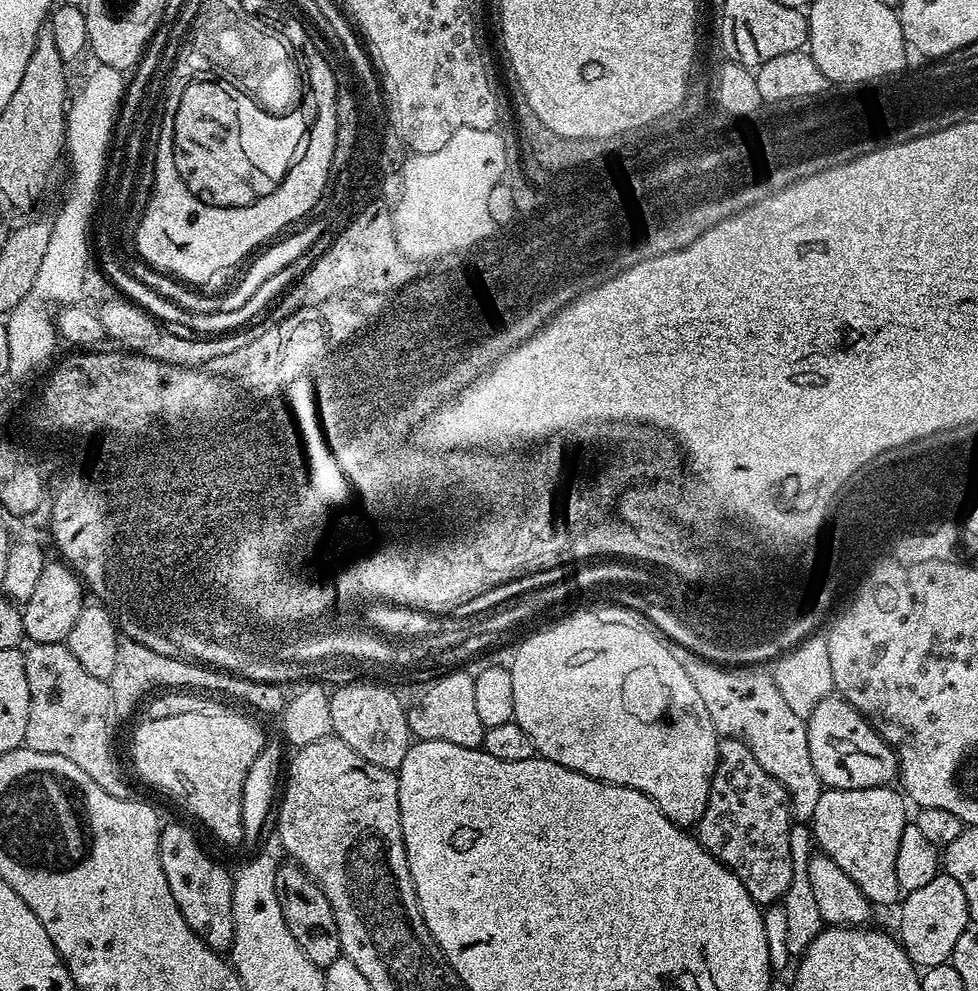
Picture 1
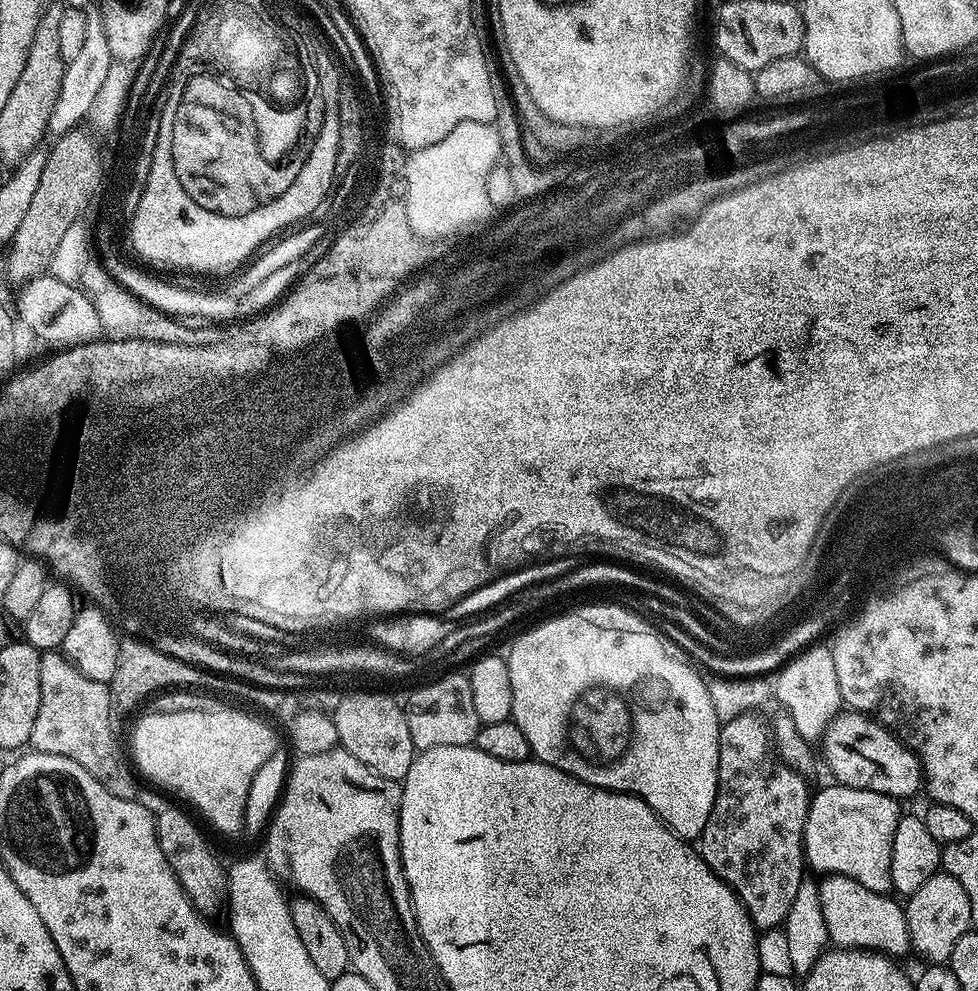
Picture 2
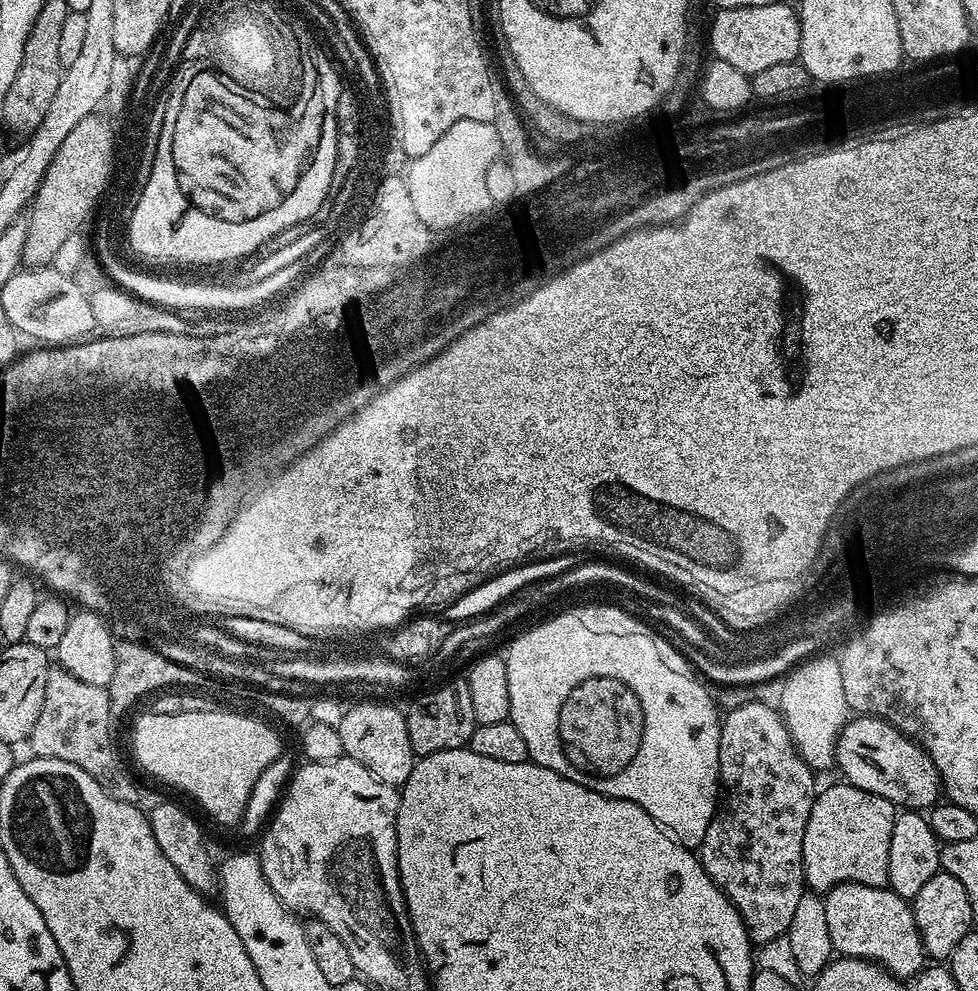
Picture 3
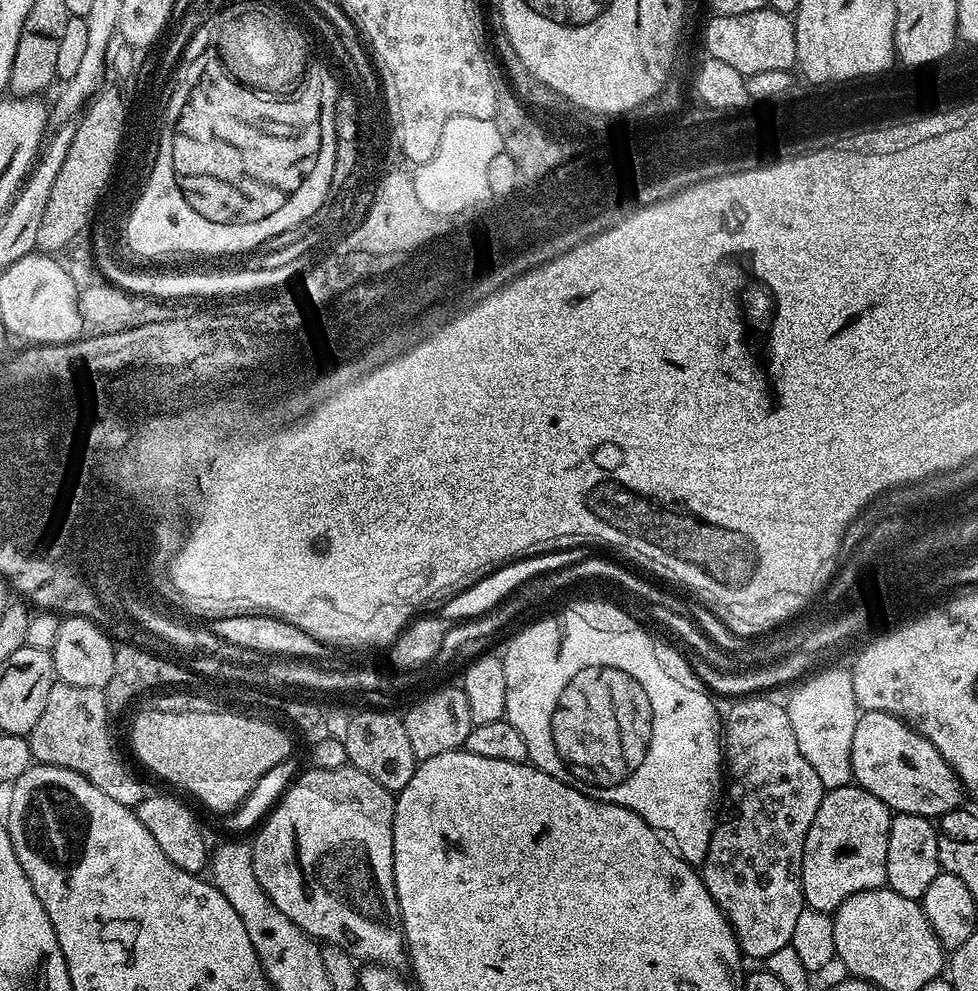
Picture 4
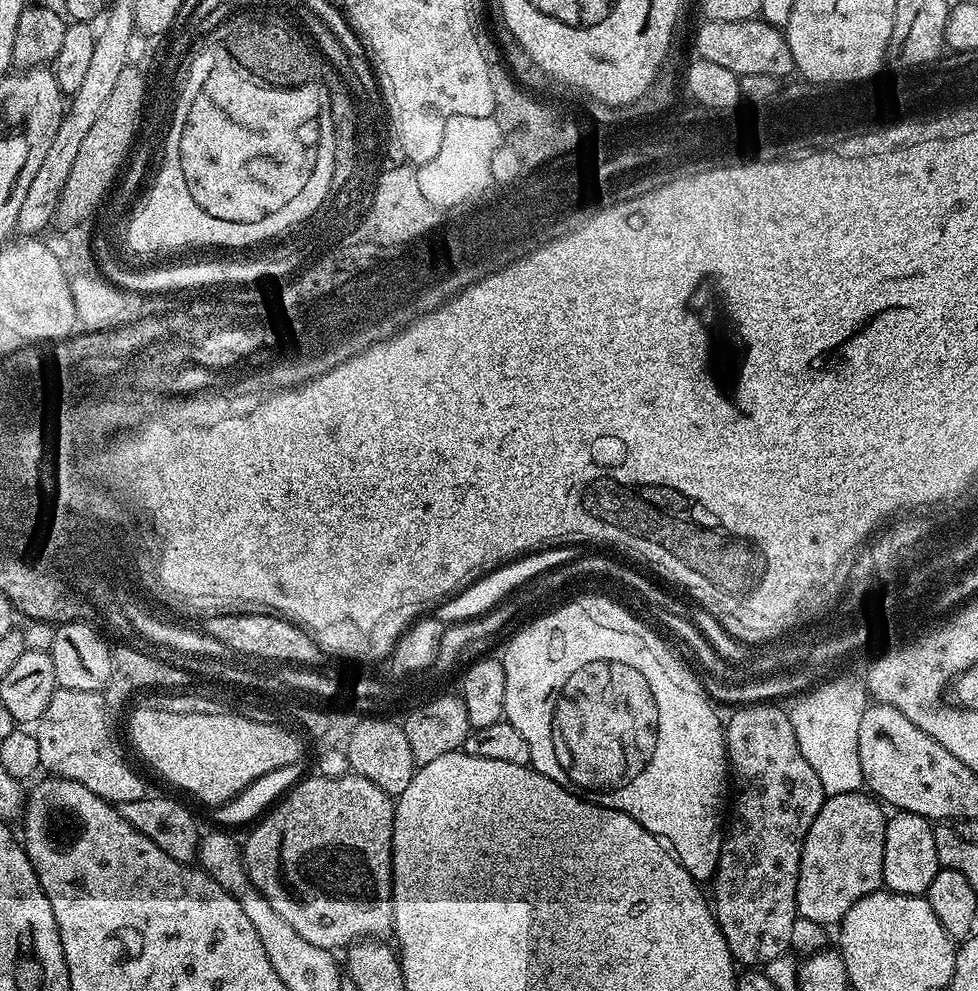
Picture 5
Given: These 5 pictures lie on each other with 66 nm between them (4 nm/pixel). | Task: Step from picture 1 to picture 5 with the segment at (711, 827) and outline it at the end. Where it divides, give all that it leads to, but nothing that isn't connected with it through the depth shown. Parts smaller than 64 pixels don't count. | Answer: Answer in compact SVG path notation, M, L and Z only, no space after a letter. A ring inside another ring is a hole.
M754 703L737 707L724 724L724 743L728 750L730 784L736 788L736 801L730 804L730 819L726 824L722 850L716 874L710 881L710 907L718 926L730 946L730 954L737 965L756 970L770 962L770 958L785 955L792 948L791 934L798 917L796 891L798 870L806 834L818 818L825 802L824 787L814 774L814 766L806 762L794 734L791 715L775 703Z

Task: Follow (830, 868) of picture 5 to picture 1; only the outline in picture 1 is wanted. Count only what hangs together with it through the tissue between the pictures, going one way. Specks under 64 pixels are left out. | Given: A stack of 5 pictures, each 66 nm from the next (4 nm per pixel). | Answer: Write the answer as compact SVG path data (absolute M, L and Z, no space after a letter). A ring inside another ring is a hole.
M892 786L858 790L828 788L821 791L818 807L814 809L814 818L810 821L815 847L823 855L831 856L834 862L838 862L838 866L842 866L842 870L846 870L846 874L850 874L850 878L854 878L862 894L873 906L892 903L895 905L902 896L898 886L898 842L902 842L902 830L909 823L910 816L904 813L905 797L894 789Z

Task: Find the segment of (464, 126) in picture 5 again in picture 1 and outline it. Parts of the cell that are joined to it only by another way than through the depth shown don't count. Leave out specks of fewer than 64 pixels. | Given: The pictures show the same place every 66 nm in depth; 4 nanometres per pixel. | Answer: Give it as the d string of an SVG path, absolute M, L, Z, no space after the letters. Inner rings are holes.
M463 128L458 130L458 134L454 134L454 138L450 138L450 142L446 142L446 146L442 146L442 150L434 150L434 154L422 154L421 156L412 154L405 159L402 167L402 175L404 174L404 190L400 201L394 204L394 226L396 230L397 244L412 260L438 258L445 256L451 249L468 246L470 249L475 247L477 243L489 239L491 233L489 231L488 214L485 212L484 199L486 199L486 190L491 188L492 181L496 180L500 172L504 168L504 159L506 151L504 151L504 140L499 136L496 130L474 130L473 128Z

